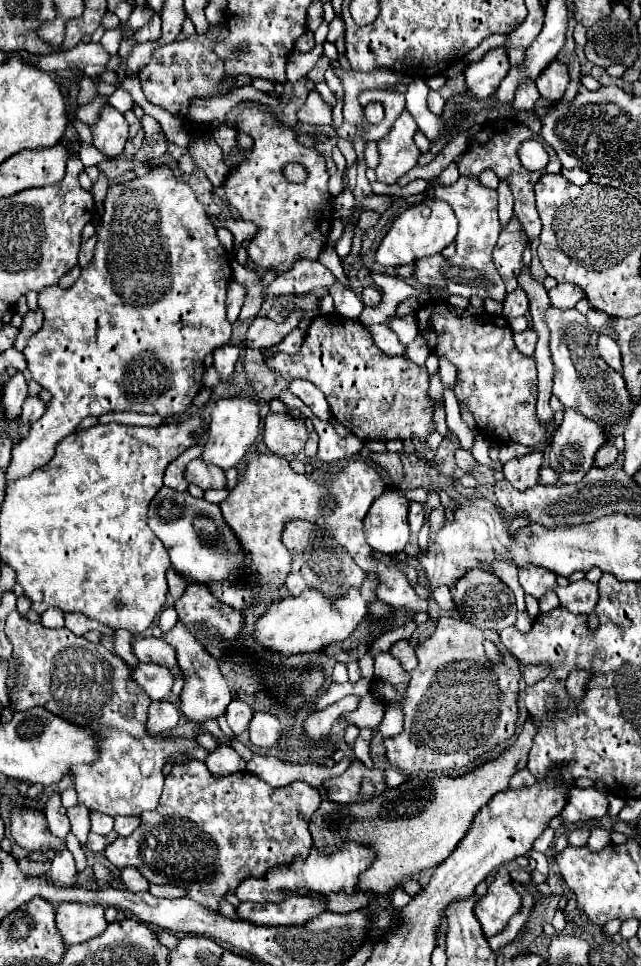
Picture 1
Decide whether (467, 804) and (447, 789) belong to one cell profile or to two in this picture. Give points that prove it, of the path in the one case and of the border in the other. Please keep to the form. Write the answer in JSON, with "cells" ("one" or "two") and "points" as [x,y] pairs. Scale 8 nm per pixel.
{"cells":"one","points":[[457,800]]}

